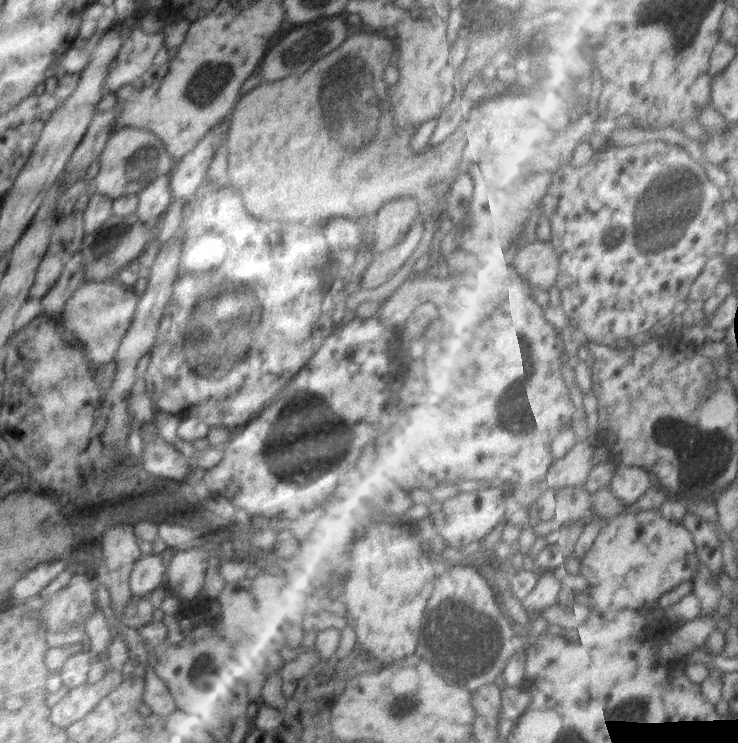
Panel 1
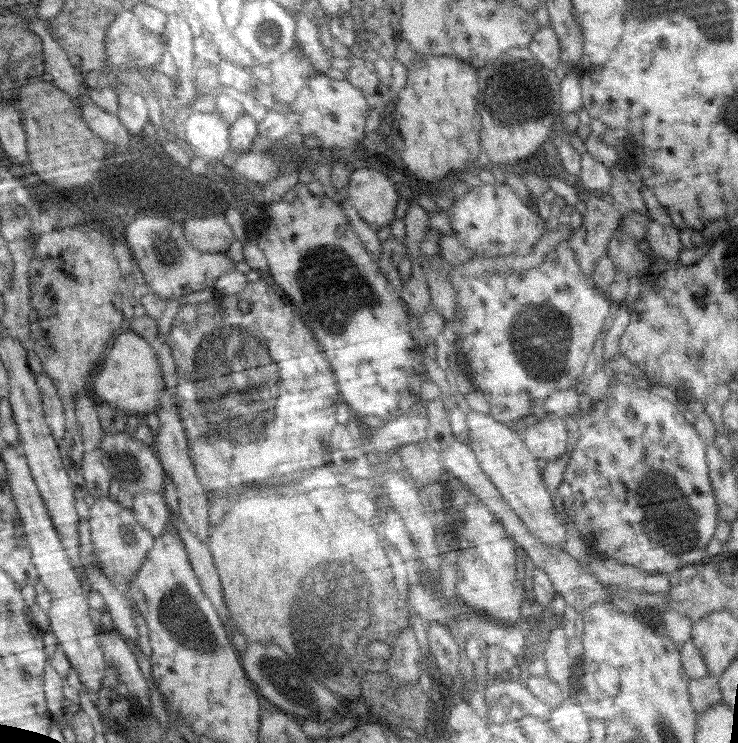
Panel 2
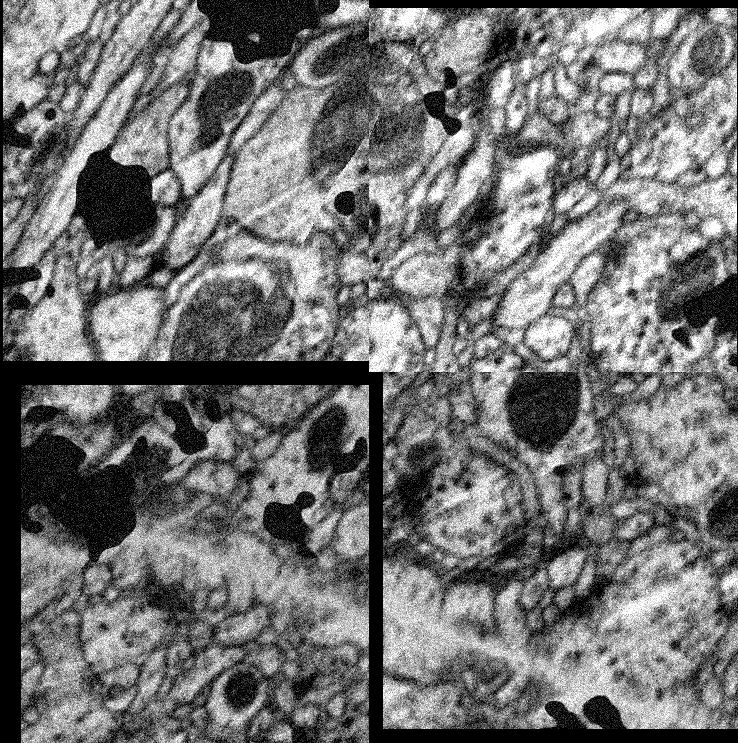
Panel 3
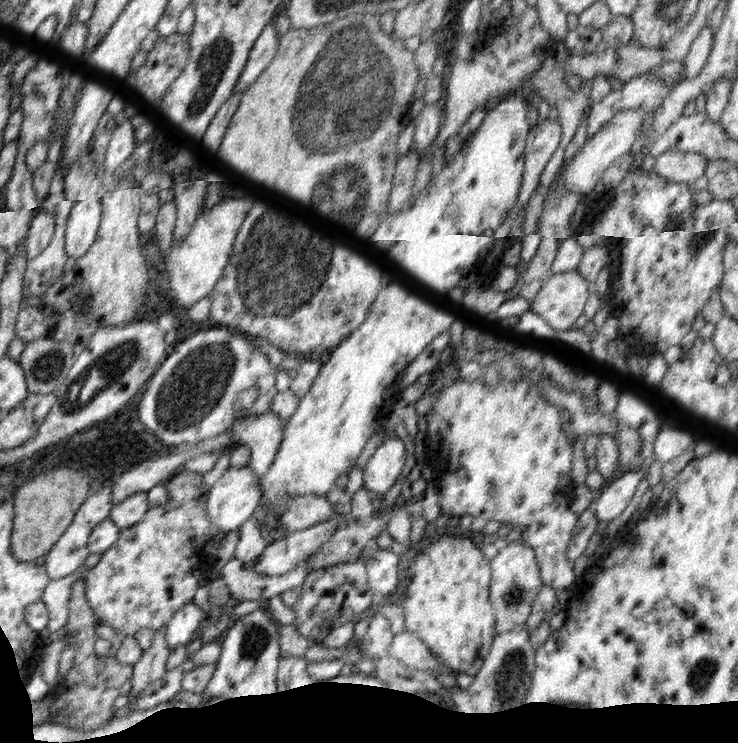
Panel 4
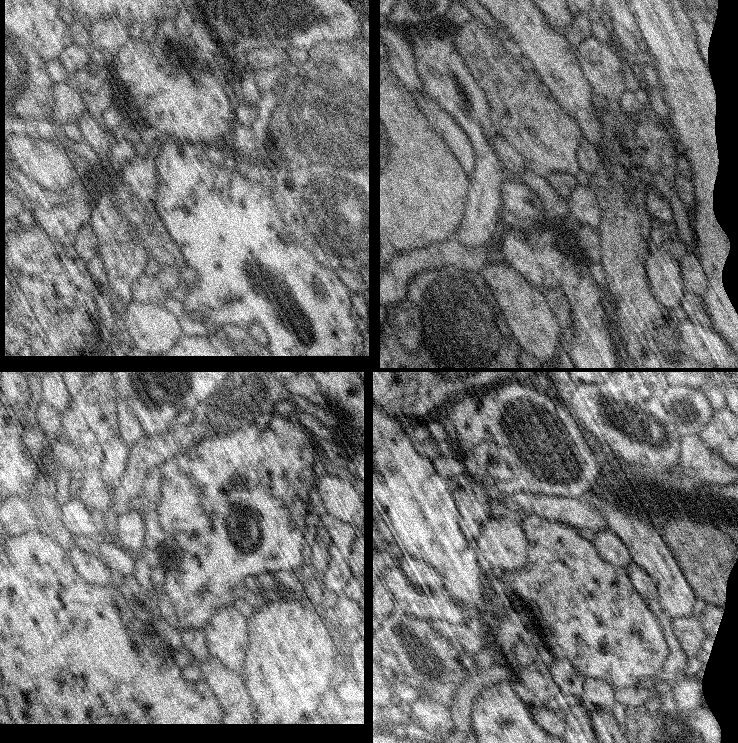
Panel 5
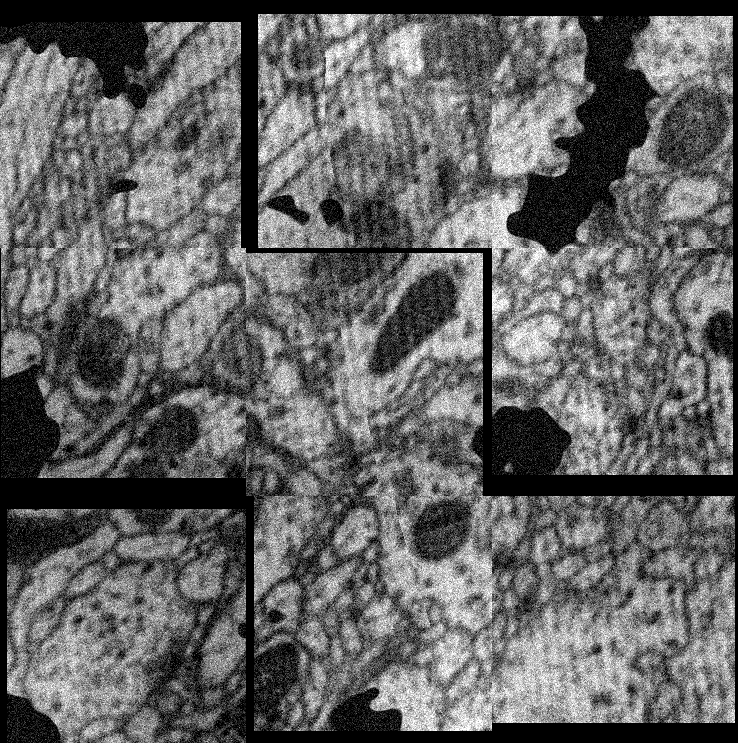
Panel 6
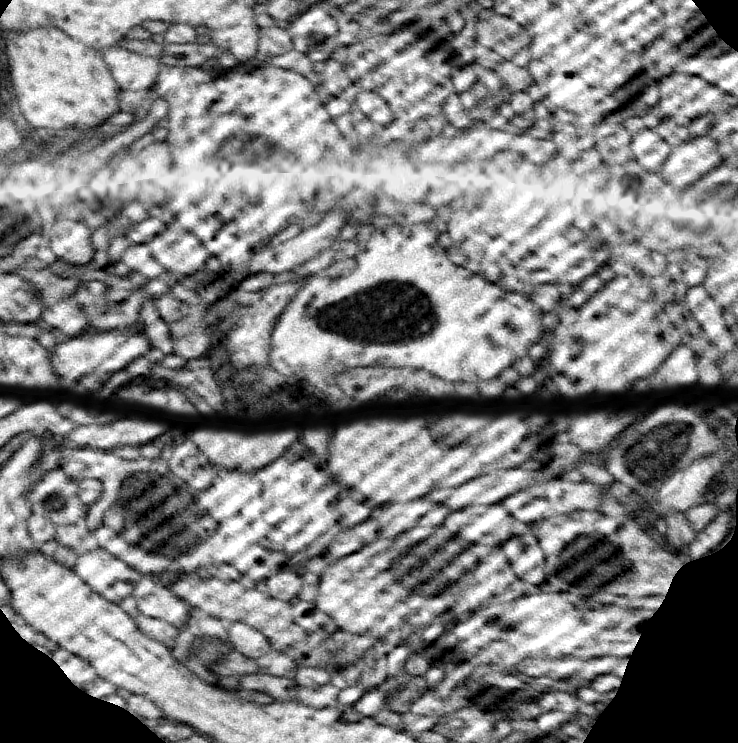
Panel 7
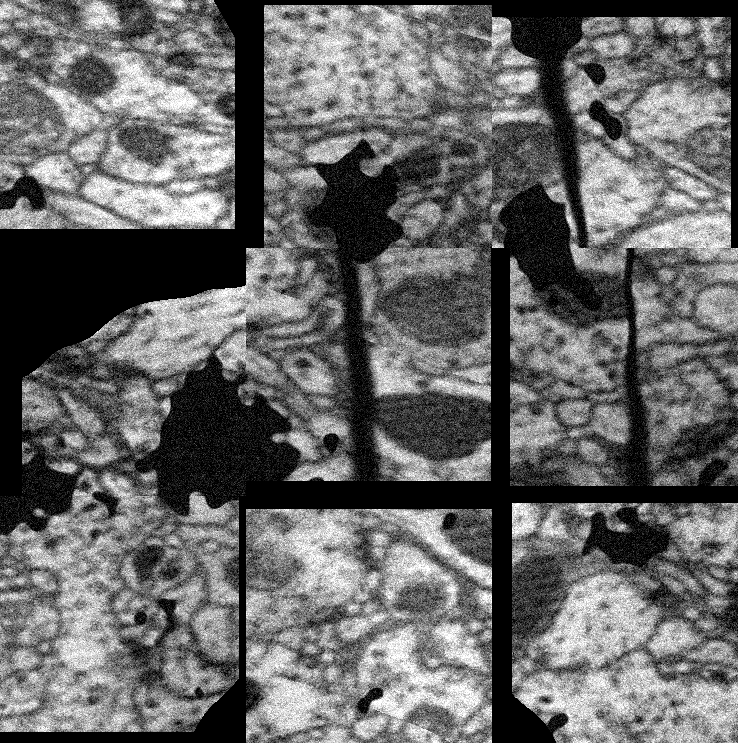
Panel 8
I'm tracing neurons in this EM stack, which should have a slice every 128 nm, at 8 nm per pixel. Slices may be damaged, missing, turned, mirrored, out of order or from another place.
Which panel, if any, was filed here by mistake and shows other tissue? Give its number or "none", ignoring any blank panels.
none

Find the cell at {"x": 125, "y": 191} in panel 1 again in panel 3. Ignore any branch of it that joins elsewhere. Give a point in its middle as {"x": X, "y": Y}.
{"x": 140, "y": 151}

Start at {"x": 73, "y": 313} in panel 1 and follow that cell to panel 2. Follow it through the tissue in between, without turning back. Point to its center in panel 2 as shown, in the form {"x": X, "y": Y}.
{"x": 131, "y": 380}

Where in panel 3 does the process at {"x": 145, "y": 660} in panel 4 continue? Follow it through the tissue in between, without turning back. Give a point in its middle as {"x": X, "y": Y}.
{"x": 152, "y": 674}

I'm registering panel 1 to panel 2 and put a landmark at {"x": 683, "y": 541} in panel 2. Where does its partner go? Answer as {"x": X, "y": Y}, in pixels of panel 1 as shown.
{"x": 685, "y": 191}

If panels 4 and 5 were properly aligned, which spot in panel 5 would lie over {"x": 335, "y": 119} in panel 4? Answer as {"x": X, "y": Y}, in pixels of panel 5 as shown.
{"x": 339, "y": 136}

